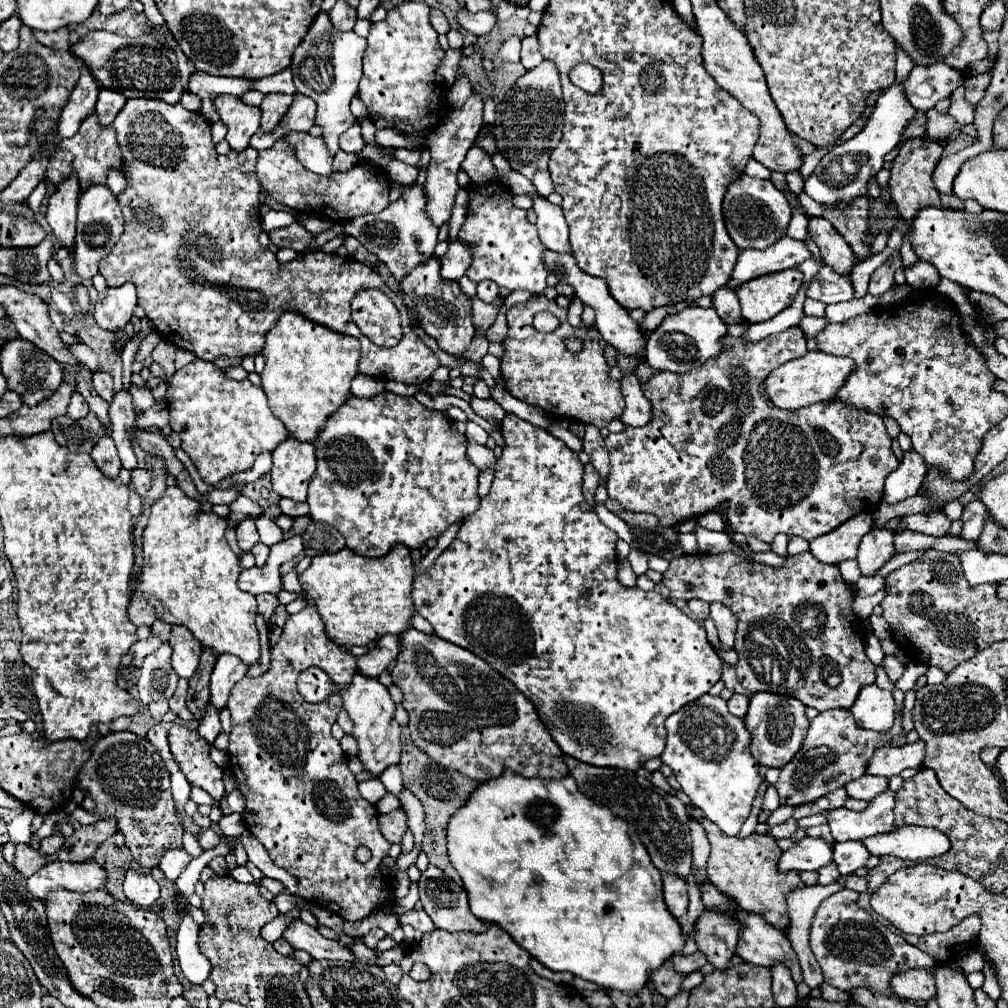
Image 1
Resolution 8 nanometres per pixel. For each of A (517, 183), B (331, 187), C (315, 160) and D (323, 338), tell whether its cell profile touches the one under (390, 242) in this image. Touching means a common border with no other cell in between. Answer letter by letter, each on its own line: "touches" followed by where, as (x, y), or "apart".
A: apart
B: touches (362, 214)
C: apart
D: apart

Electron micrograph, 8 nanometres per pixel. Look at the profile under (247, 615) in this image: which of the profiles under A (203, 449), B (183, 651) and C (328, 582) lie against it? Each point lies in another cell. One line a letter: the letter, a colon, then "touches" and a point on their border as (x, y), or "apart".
A: apart
B: touches (190, 632)
C: apart

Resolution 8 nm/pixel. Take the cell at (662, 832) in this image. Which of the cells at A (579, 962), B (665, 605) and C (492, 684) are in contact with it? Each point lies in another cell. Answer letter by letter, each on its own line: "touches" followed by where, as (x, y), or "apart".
A: touches (620, 818)
B: touches (598, 766)
C: touches (566, 765)

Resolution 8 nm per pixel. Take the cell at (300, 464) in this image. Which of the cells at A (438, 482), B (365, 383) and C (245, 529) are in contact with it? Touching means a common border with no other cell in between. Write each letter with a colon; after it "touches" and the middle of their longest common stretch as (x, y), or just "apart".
A: touches (314, 471)
B: apart
C: apart

